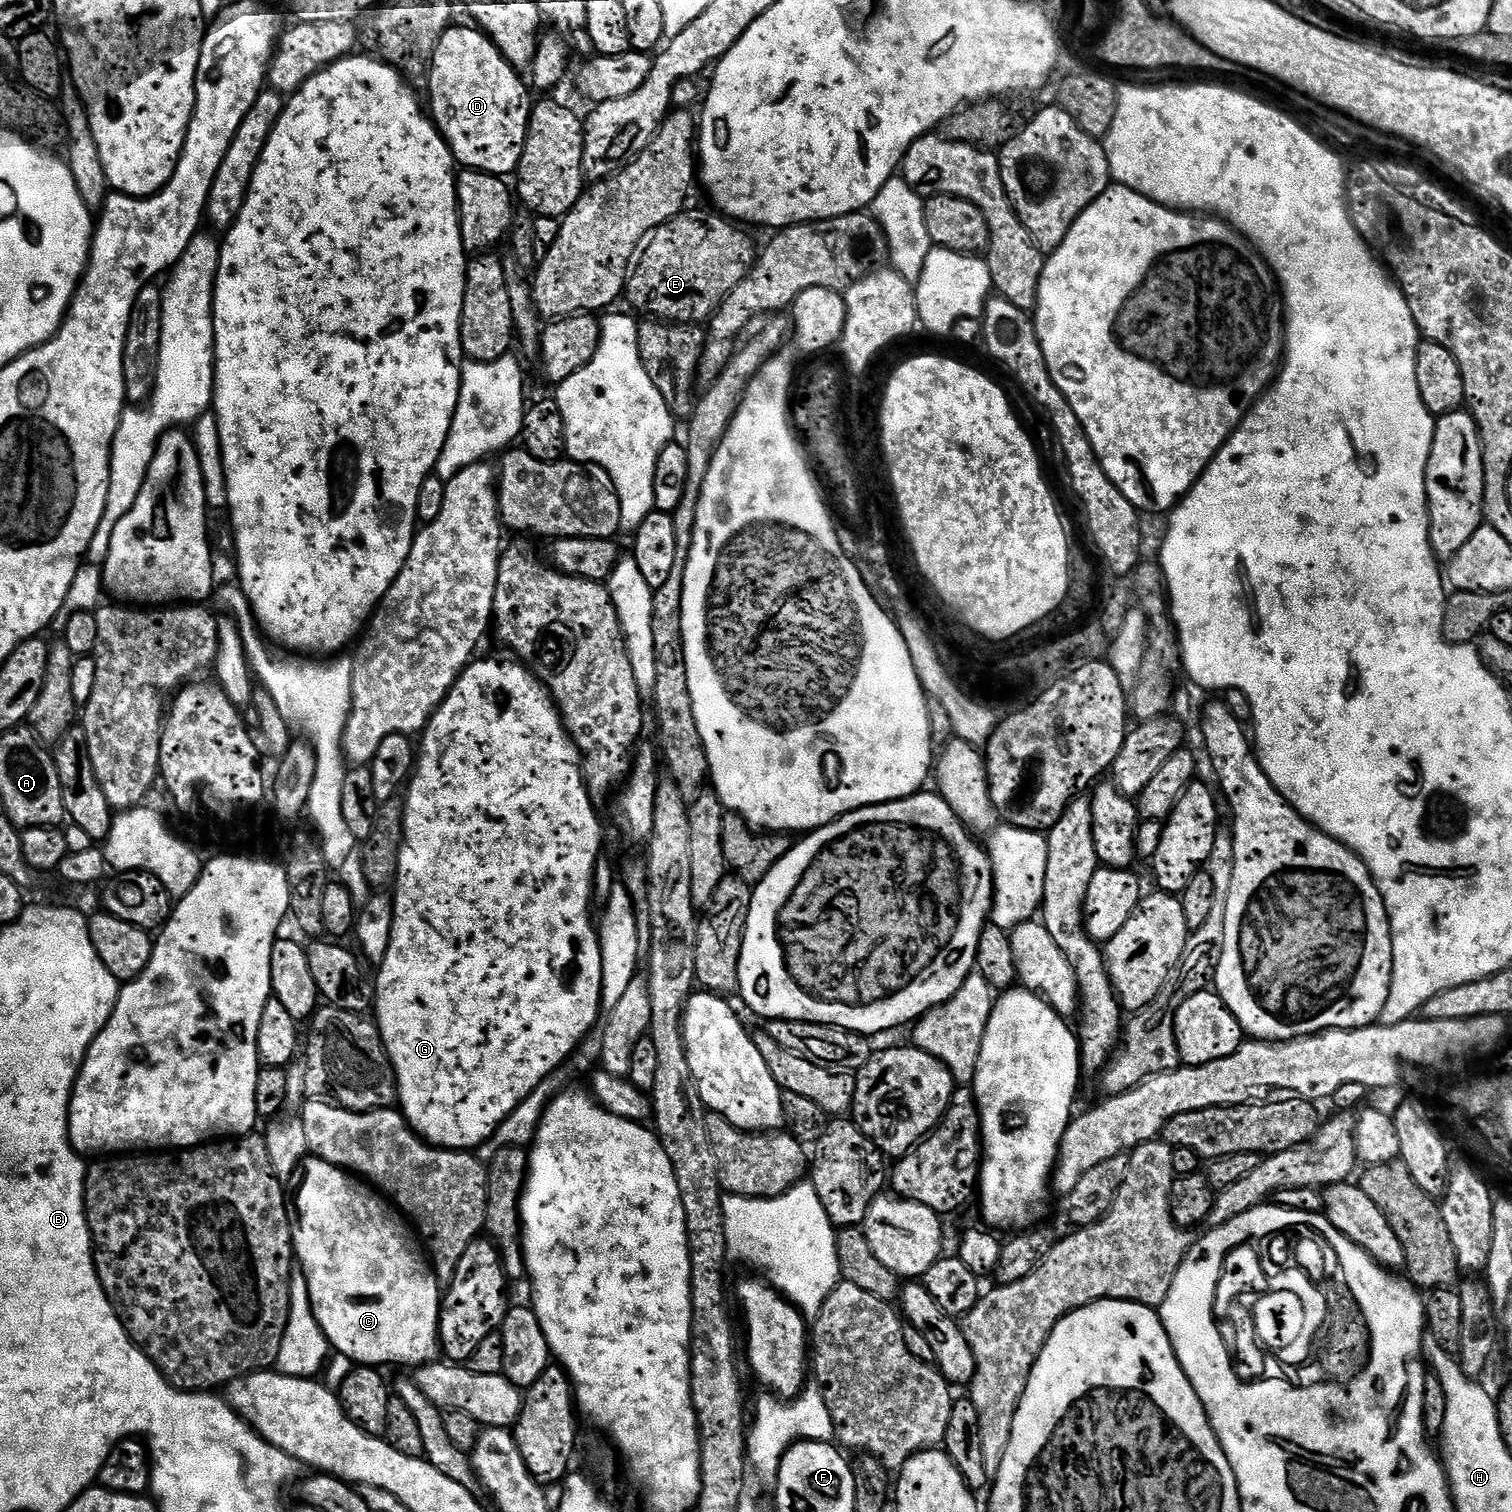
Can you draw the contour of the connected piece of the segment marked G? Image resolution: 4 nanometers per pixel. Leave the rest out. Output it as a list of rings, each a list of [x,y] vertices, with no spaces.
[[[476,658],[476,659],[473,659],[473,661],[472,661],[472,663],[471,663],[471,664],[469,664],[469,665],[468,665],[468,667],[467,667],[467,668],[465,668],[465,669],[464,669],[464,671],[463,671],[463,672],[461,672],[461,674],[460,674],[460,677],[459,677],[459,678],[457,678],[457,680],[456,680],[456,681],[455,681],[455,682],[454,682],[454,686],[453,686],[453,687],[452,687],[452,689],[451,689],[451,690],[450,690],[450,691],[448,691],[448,696],[447,696],[447,698],[445,698],[445,699],[444,699],[444,700],[443,700],[443,701],[442,701],[442,702],[441,702],[441,704],[440,704],[440,705],[438,705],[438,707],[436,707],[436,712],[435,712],[435,713],[434,713],[434,715],[433,715],[433,716],[431,716],[431,718],[430,718],[430,719],[429,719],[429,720],[428,720],[428,726],[427,726],[427,728],[425,728],[425,729],[424,729],[424,731],[423,731],[423,733],[422,733],[422,735],[421,735],[421,736],[420,736],[420,737],[419,737],[419,740],[418,740],[418,755],[417,755],[417,758],[416,758],[416,762],[415,762],[415,765],[414,765],[414,771],[413,771],[413,773],[412,773],[412,775],[411,775],[411,777],[410,777],[410,779],[409,779],[409,781],[408,781],[408,783],[407,783],[407,785],[406,785],[406,793],[407,793],[407,792],[408,792],[408,796],[407,796],[407,795],[405,795],[405,796],[404,796],[404,797],[403,797],[403,802],[404,802],[404,841],[403,841],[403,842],[402,842],[402,846],[401,846],[401,847],[400,847],[400,857],[399,857],[399,858],[398,858],[398,870],[397,870],[397,871],[396,871],[396,878],[395,878],[395,881],[394,881],[394,889],[395,889],[395,888],[396,888],[396,892],[395,892],[395,891],[394,891],[394,895],[393,895],[393,896],[392,896],[392,913],[393,913],[393,914],[394,914],[394,926],[393,926],[393,927],[392,927],[392,933],[391,933],[391,934],[390,934],[390,946],[389,946],[389,947],[388,947],[388,949],[387,949],[387,950],[386,950],[386,954],[385,954],[385,955],[384,955],[384,961],[382,961],[382,963],[380,963],[380,965],[379,965],[379,966],[378,966],[378,971],[377,971],[377,972],[380,972],[380,973],[378,973],[378,974],[377,974],[377,976],[374,976],[374,983],[375,983],[375,986],[376,986],[376,1002],[375,1002],[375,1005],[374,1005],[374,1023],[375,1023],[375,1025],[376,1025],[376,1027],[377,1027],[377,1028],[379,1028],[379,1030],[380,1030],[380,1037],[381,1037],[381,1038],[382,1038],[382,1042],[383,1042],[383,1043],[384,1043],[384,1045],[385,1045],[385,1046],[386,1046],[386,1050],[387,1050],[387,1051],[388,1051],[388,1057],[389,1057],[389,1058],[390,1058],[390,1062],[391,1062],[391,1063],[392,1063],[392,1065],[393,1065],[393,1066],[394,1066],[394,1070],[395,1070],[395,1071],[396,1071],[396,1091],[397,1091],[397,1093],[398,1093],[398,1108],[399,1108],[399,1111],[400,1111],[400,1112],[401,1112],[401,1113],[402,1113],[402,1115],[403,1115],[403,1117],[404,1117],[404,1119],[405,1119],[405,1120],[407,1120],[407,1122],[408,1122],[408,1125],[410,1125],[410,1126],[411,1126],[411,1127],[412,1127],[412,1131],[413,1131],[413,1132],[415,1132],[415,1133],[416,1133],[416,1135],[417,1135],[417,1136],[419,1136],[419,1137],[420,1137],[420,1139],[421,1139],[421,1140],[427,1140],[427,1141],[428,1141],[428,1143],[429,1143],[429,1144],[431,1144],[431,1145],[432,1145],[432,1147],[434,1147],[434,1148],[450,1148],[450,1149],[453,1149],[453,1150],[475,1150],[475,1149],[477,1149],[477,1148],[478,1148],[478,1147],[479,1147],[479,1146],[480,1146],[480,1145],[482,1145],[482,1144],[484,1144],[484,1143],[485,1143],[485,1142],[486,1142],[486,1141],[487,1141],[487,1140],[489,1140],[489,1139],[491,1139],[491,1137],[492,1137],[492,1135],[493,1135],[493,1134],[494,1134],[494,1133],[495,1133],[495,1132],[496,1132],[496,1131],[497,1131],[497,1130],[498,1130],[498,1129],[499,1129],[499,1126],[500,1126],[500,1124],[501,1124],[501,1123],[503,1123],[503,1121],[504,1121],[504,1120],[505,1120],[505,1119],[507,1119],[507,1117],[508,1117],[508,1116],[509,1116],[509,1115],[511,1115],[511,1113],[512,1113],[512,1112],[513,1112],[513,1111],[514,1111],[514,1110],[515,1110],[515,1108],[516,1108],[516,1107],[517,1107],[517,1106],[519,1106],[519,1104],[520,1104],[520,1103],[522,1103],[522,1102],[523,1102],[523,1100],[524,1100],[524,1099],[525,1099],[525,1098],[526,1098],[526,1097],[527,1097],[527,1096],[528,1096],[528,1095],[529,1095],[529,1094],[531,1094],[531,1092],[532,1092],[532,1091],[533,1091],[533,1090],[535,1090],[535,1088],[536,1088],[536,1087],[538,1087],[538,1086],[539,1086],[539,1084],[540,1084],[540,1083],[542,1083],[542,1082],[543,1082],[543,1081],[544,1081],[544,1080],[545,1080],[545,1079],[546,1079],[546,1078],[547,1078],[547,1076],[548,1076],[548,1075],[549,1075],[549,1074],[550,1074],[550,1073],[551,1073],[551,1072],[552,1072],[552,1071],[554,1071],[554,1070],[555,1070],[555,1069],[556,1069],[556,1068],[557,1068],[557,1067],[559,1067],[559,1066],[560,1066],[560,1065],[562,1065],[562,1064],[564,1064],[564,1063],[565,1063],[565,1061],[567,1061],[567,1059],[568,1059],[568,1057],[569,1057],[569,1056],[570,1056],[570,1055],[571,1055],[571,1053],[572,1053],[572,1052],[573,1052],[573,1051],[575,1051],[575,1049],[576,1049],[576,1048],[577,1048],[577,1047],[578,1047],[578,1046],[579,1046],[579,1044],[580,1044],[580,1043],[581,1043],[581,1042],[582,1042],[582,1040],[583,1040],[583,1038],[584,1038],[584,1036],[585,1036],[585,1035],[587,1035],[587,1033],[588,1033],[588,1032],[589,1032],[589,1031],[591,1031],[591,1030],[592,1030],[592,1029],[593,1029],[593,1028],[595,1028],[595,1026],[597,1026],[597,1024],[598,1024],[598,1021],[599,1021],[599,1020],[600,1020],[600,1019],[601,1019],[601,1016],[602,1016],[602,1009],[601,1009],[601,1007],[600,1007],[600,995],[601,995],[601,994],[602,994],[602,950],[601,950],[601,949],[600,949],[600,938],[599,938],[599,935],[598,935],[598,928],[597,928],[597,925],[596,925],[596,924],[595,924],[595,923],[594,923],[594,918],[593,918],[593,922],[592,922],[592,904],[593,904],[593,905],[594,905],[594,881],[595,881],[595,879],[596,879],[596,861],[597,861],[597,860],[599,860],[599,859],[601,859],[601,856],[602,856],[602,852],[600,852],[600,843],[602,843],[602,842],[603,842],[603,840],[604,840],[604,832],[603,832],[603,830],[602,830],[602,829],[600,829],[600,820],[599,820],[599,818],[598,818],[598,817],[596,817],[596,808],[597,808],[597,805],[596,805],[596,804],[595,804],[595,803],[594,803],[594,801],[593,801],[593,799],[592,799],[592,797],[591,797],[591,796],[589,796],[589,794],[588,794],[588,786],[587,786],[587,784],[585,784],[585,782],[584,782],[584,774],[583,774],[583,771],[582,771],[582,768],[581,768],[581,765],[580,765],[580,763],[581,763],[581,760],[582,760],[582,757],[581,757],[581,754],[580,754],[580,752],[579,752],[579,750],[578,750],[578,749],[577,749],[577,748],[576,748],[576,743],[574,743],[574,741],[572,741],[572,737],[571,737],[571,736],[569,736],[569,735],[568,735],[568,731],[567,731],[567,730],[566,730],[566,729],[565,729],[565,728],[564,728],[564,721],[563,721],[563,720],[561,720],[561,719],[560,719],[560,712],[559,712],[559,711],[558,711],[558,709],[556,709],[556,703],[554,703],[554,702],[553,702],[553,700],[552,700],[552,696],[551,696],[551,694],[550,694],[550,693],[549,693],[549,692],[548,692],[548,689],[547,689],[547,688],[545,688],[545,686],[544,686],[544,683],[542,683],[542,682],[541,682],[541,681],[540,681],[540,679],[538,679],[538,678],[537,678],[537,676],[536,676],[536,674],[535,674],[535,672],[533,672],[533,671],[532,671],[532,669],[531,669],[531,668],[529,668],[529,667],[527,667],[527,666],[525,666],[525,665],[524,665],[524,664],[523,664],[523,663],[520,663],[520,662],[517,662],[517,661],[516,661],[516,660],[515,660],[515,659],[512,659],[512,660],[513,660],[513,661],[512,661],[512,660],[480,660],[480,659],[481,659],[481,658]]]

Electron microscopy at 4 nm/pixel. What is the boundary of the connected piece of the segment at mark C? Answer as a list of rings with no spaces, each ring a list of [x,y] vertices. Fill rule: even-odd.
[[[309,1155],[301,1163],[294,1176],[296,1193],[290,1196],[290,1216],[292,1219],[292,1250],[298,1261],[299,1271],[308,1279],[310,1302],[322,1330],[326,1334],[329,1345],[336,1348],[348,1360],[356,1360],[360,1366],[385,1366],[384,1364],[412,1364],[419,1366],[431,1364],[437,1359],[440,1342],[440,1302],[442,1299],[442,1284],[438,1279],[431,1263],[430,1257],[422,1247],[413,1225],[377,1189],[363,1179],[357,1178],[353,1173],[339,1168],[320,1159],[319,1156]]]

